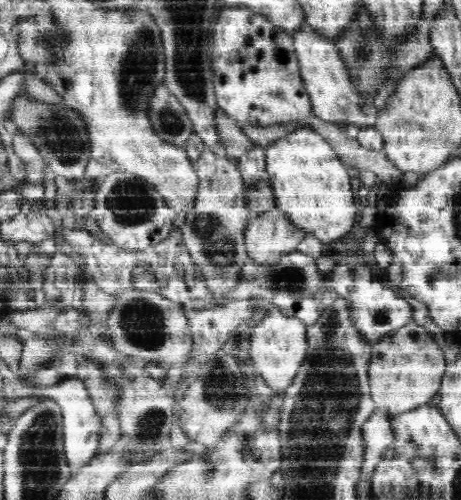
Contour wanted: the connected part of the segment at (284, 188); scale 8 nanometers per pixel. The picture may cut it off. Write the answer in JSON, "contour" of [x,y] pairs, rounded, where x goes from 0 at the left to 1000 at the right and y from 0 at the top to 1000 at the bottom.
{"contour":[[[655,254],[607,274],[577,296],[579,356],[599,392],[599,414],[610,418],[623,436],[664,468],[677,468],[701,486],[714,486],[746,474],[764,462],[772,434],[781,422],[772,386],[759,372],[764,358],[751,330],[722,300],[716,284],[707,282],[685,260]]]}

